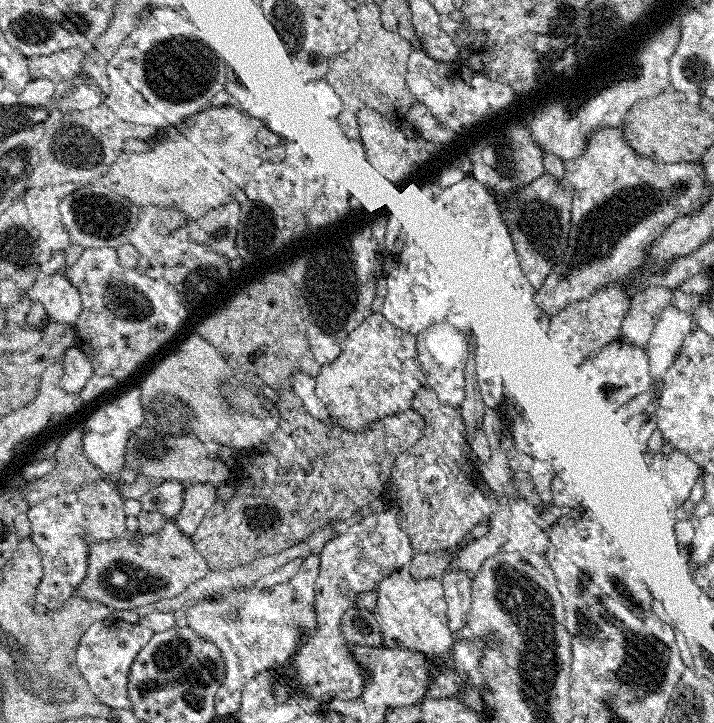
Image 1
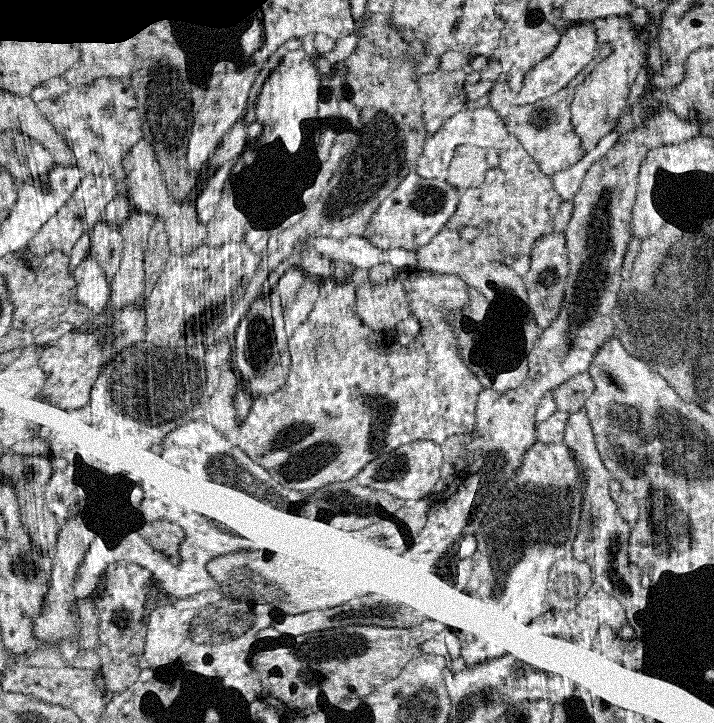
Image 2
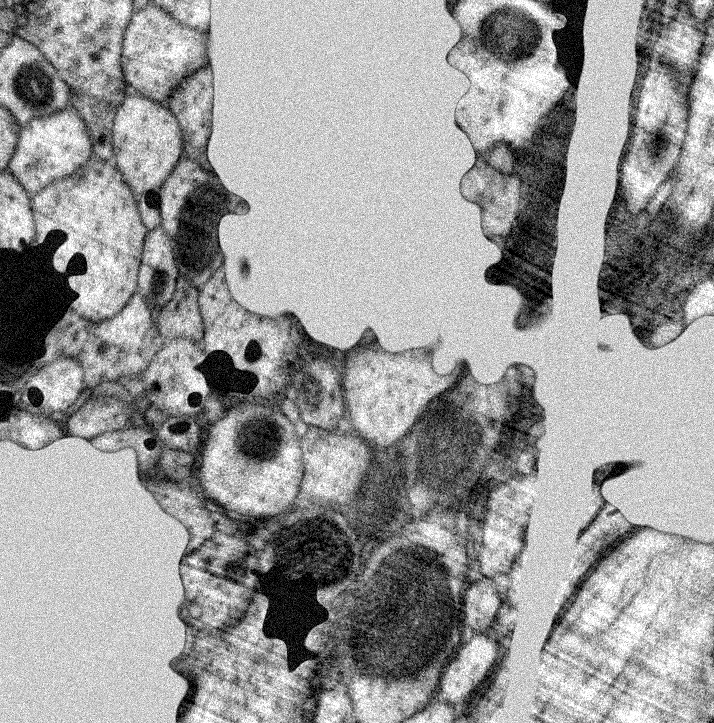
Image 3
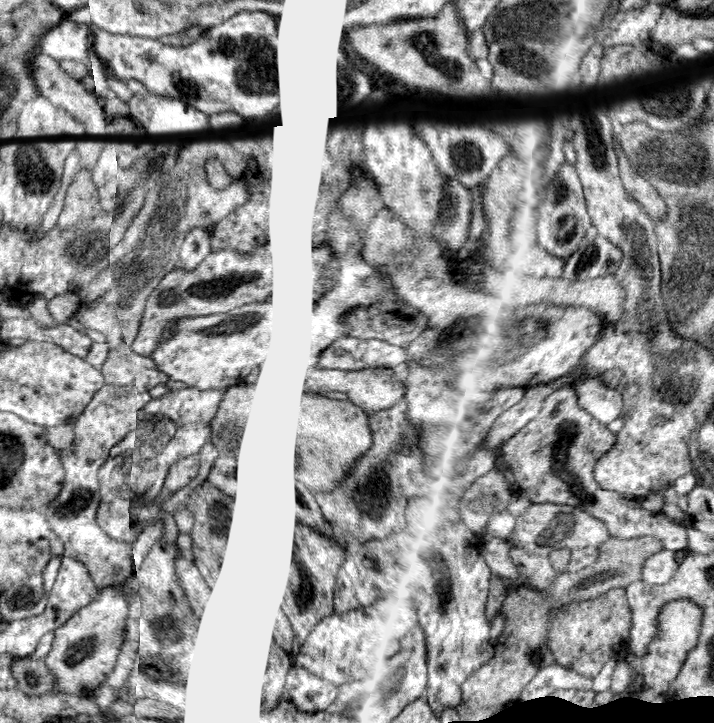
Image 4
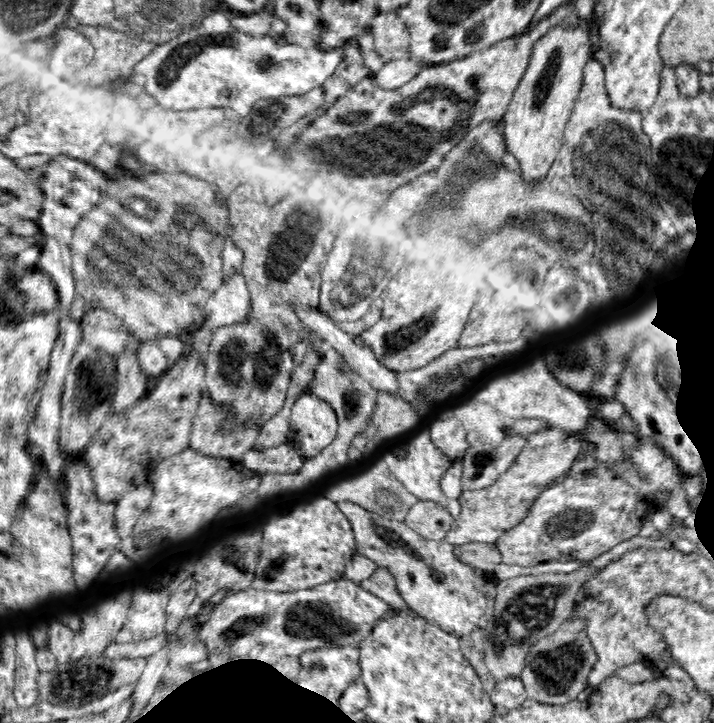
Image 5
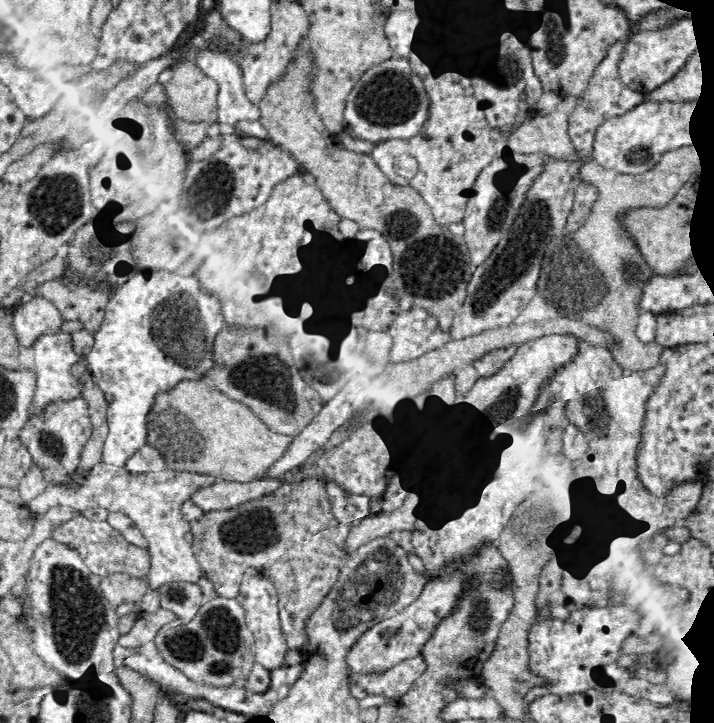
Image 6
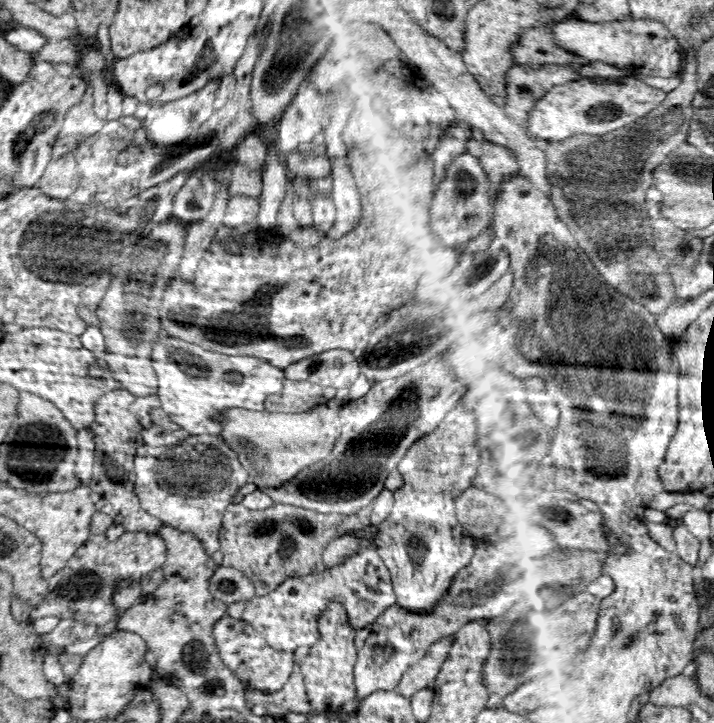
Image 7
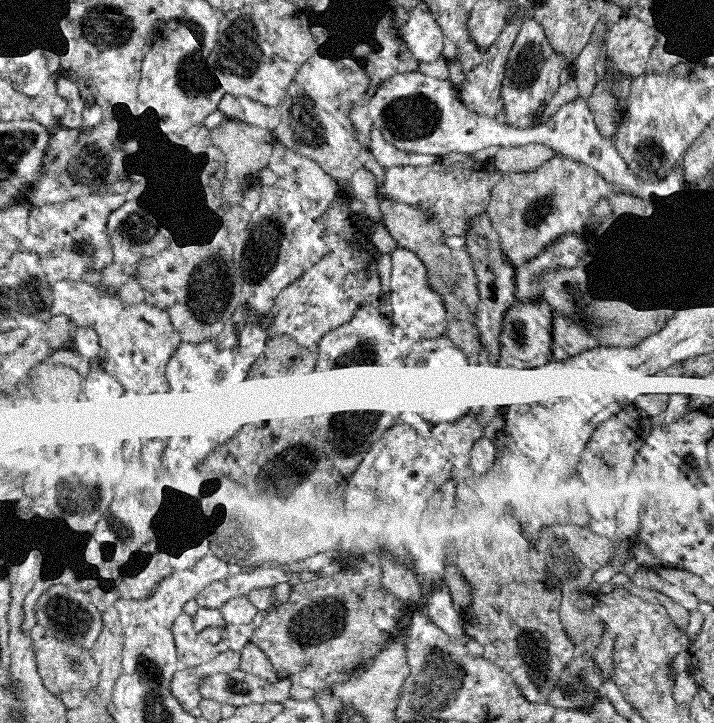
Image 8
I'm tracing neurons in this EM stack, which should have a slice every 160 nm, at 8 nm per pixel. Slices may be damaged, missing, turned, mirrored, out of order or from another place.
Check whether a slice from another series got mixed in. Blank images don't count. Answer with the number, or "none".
3

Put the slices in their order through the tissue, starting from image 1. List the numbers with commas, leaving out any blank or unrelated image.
1, 8, 6, 2, 7, 4, 5

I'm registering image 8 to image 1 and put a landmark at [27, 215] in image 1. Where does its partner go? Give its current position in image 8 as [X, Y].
[42, 219]

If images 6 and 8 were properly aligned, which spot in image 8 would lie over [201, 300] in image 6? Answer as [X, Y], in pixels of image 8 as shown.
[240, 363]

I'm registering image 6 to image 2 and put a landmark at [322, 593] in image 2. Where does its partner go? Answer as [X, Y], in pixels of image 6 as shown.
[264, 479]

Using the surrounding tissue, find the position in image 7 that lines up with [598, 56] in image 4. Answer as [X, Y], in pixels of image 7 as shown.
[503, 9]

